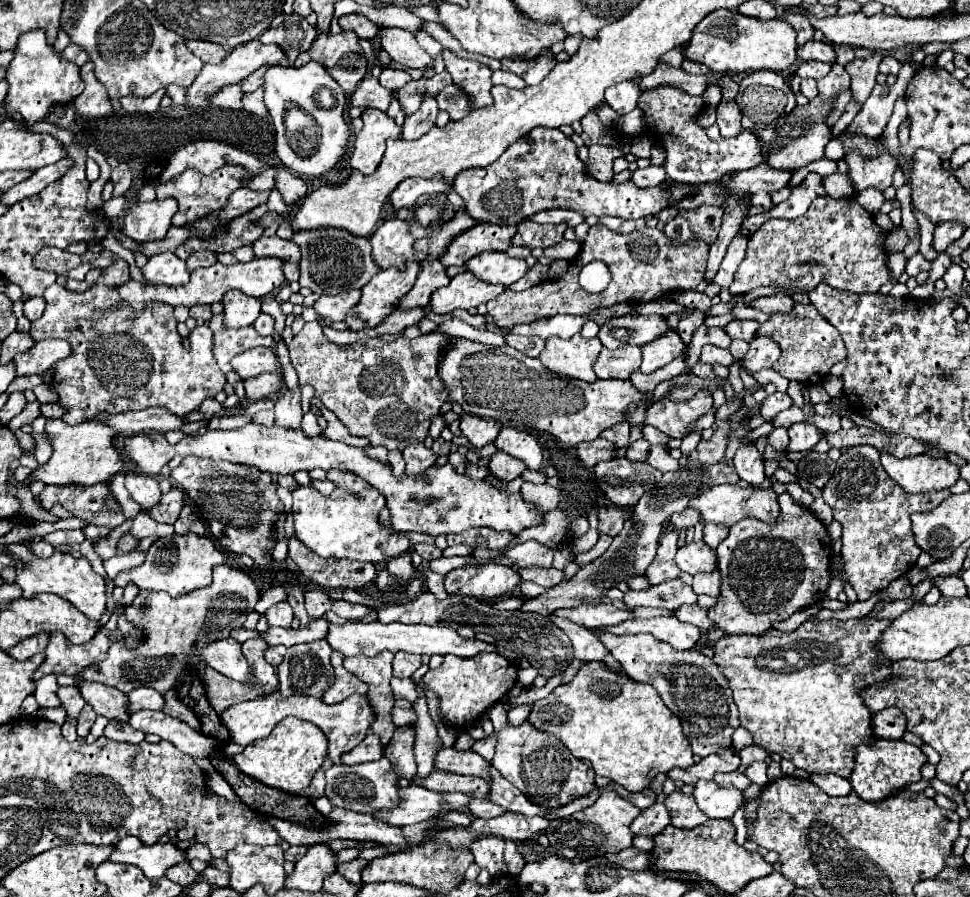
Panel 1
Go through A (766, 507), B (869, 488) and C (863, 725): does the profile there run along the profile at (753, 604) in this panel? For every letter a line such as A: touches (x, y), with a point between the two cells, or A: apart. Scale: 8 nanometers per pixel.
A: touches (760, 519)
B: touches (829, 574)
C: touches (748, 633)

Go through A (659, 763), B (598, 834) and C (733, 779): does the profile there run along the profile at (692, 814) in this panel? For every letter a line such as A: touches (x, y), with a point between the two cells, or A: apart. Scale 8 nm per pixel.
A: apart
B: apart
C: apart

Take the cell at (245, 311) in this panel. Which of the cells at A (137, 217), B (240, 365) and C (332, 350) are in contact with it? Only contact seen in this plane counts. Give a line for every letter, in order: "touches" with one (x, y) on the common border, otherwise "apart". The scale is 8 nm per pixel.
A: apart
B: apart
C: apart

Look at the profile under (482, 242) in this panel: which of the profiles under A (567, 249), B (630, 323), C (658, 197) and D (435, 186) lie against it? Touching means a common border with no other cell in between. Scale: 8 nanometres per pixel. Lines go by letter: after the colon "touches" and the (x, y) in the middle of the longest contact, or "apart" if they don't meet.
A: apart
B: apart
C: touches (498, 223)
D: apart

